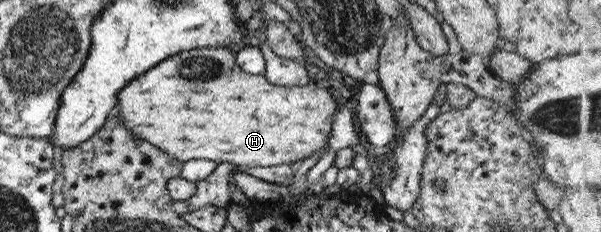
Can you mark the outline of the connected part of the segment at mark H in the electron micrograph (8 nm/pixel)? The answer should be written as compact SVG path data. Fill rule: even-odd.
M197 48L196 50L182 51L178 54L162 59L155 67L147 69L143 75L127 83L125 87L119 89L117 93L117 105L113 107L112 112L116 112L123 126L139 140L150 143L153 147L158 147L163 153L170 155L173 159L180 162L189 161L190 159L208 159L214 162L233 163L241 167L271 167L281 163L293 162L303 157L309 157L325 145L330 135L331 115L336 112L337 104L331 98L326 90L324 83L309 83L303 86L283 87L269 83L263 74L251 75L243 71L234 62L234 51L227 48Z

